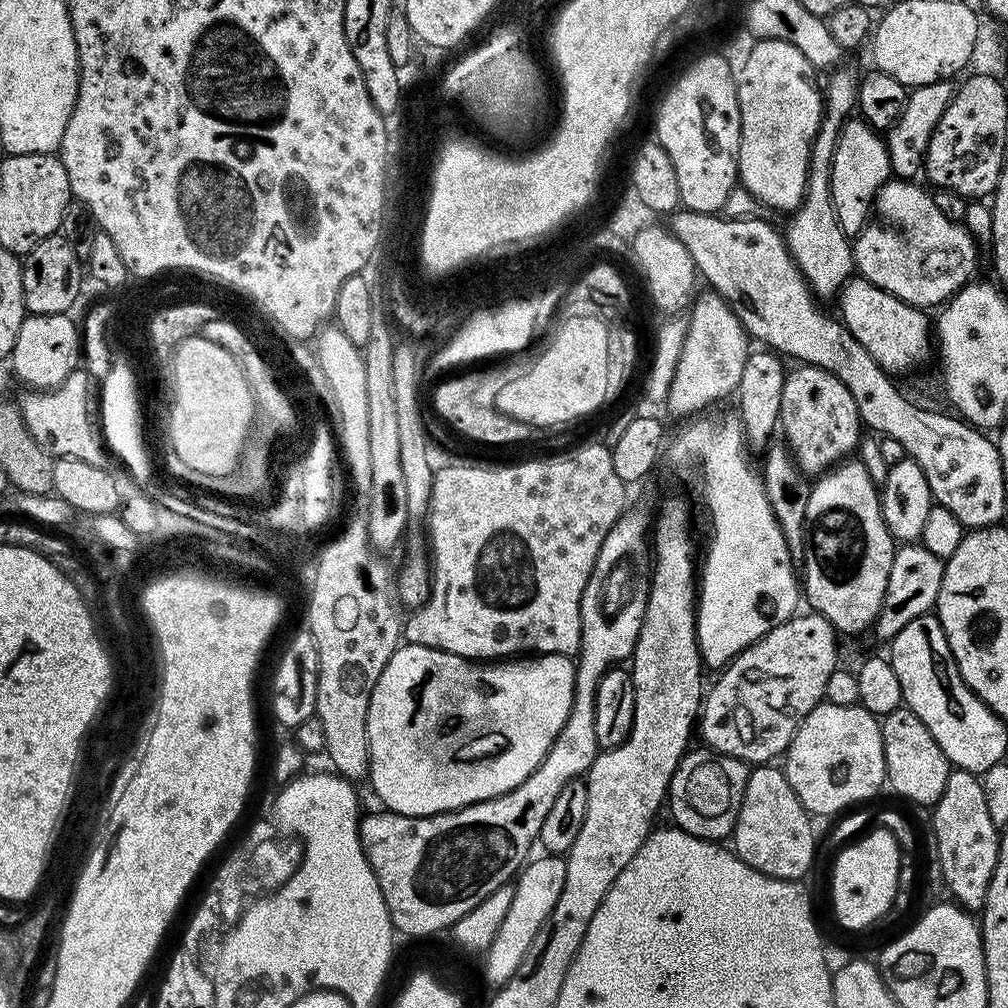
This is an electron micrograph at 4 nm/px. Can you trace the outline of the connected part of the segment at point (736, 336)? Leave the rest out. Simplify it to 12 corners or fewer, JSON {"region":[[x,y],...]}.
{"region":[[718,293],[691,301],[666,406],[691,417],[739,389],[750,337]]}

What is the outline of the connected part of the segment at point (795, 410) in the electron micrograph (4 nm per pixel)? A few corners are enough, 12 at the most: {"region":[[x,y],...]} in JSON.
{"region":[[812,364],[784,377],[792,459],[823,474],[859,449],[858,406]]}

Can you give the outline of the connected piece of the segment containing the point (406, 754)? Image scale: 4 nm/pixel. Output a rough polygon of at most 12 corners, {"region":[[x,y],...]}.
{"region":[[405,643],[370,694],[387,811],[518,787],[572,705],[567,656]]}

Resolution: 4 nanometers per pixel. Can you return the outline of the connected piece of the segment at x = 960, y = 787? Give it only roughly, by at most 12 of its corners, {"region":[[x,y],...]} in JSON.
{"region":[[975,772],[931,809],[951,899],[976,914],[1000,857]]}

